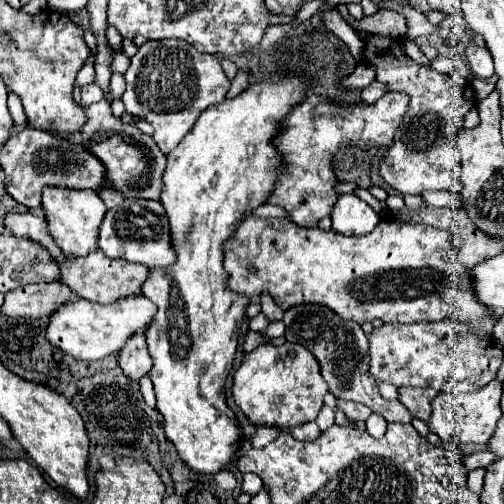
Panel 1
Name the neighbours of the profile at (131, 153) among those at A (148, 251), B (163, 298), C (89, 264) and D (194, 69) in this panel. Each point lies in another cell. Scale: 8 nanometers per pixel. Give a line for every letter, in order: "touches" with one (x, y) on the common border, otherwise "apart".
A: touches (142, 197)
B: touches (161, 178)
C: apart
D: touches (157, 146)

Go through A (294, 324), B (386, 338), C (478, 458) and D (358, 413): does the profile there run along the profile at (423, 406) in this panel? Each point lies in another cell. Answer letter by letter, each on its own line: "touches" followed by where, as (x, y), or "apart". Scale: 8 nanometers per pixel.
A: touches (405, 407)
B: touches (419, 387)
C: apart
D: apart

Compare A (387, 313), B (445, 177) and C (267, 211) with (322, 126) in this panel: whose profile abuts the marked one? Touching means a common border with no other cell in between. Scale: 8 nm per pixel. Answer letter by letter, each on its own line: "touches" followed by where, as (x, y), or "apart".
A: touches (301, 225)
B: touches (402, 116)
C: touches (279, 208)

